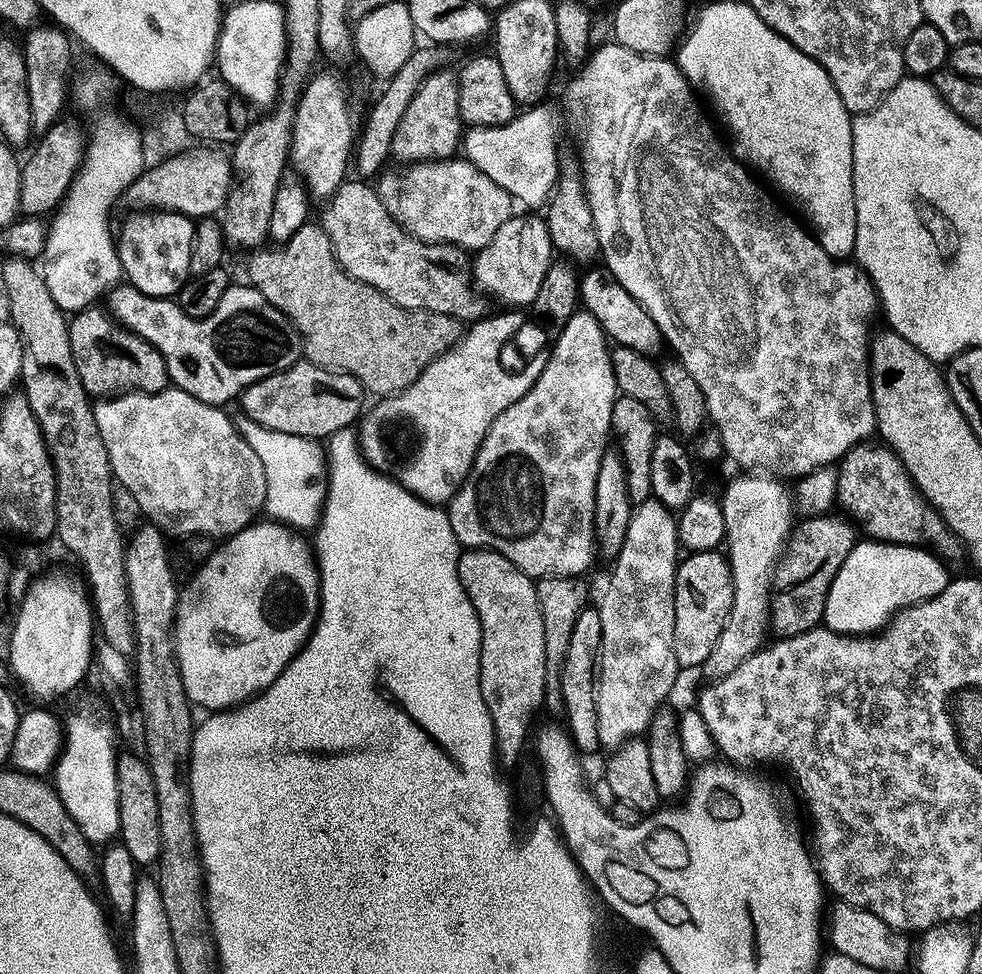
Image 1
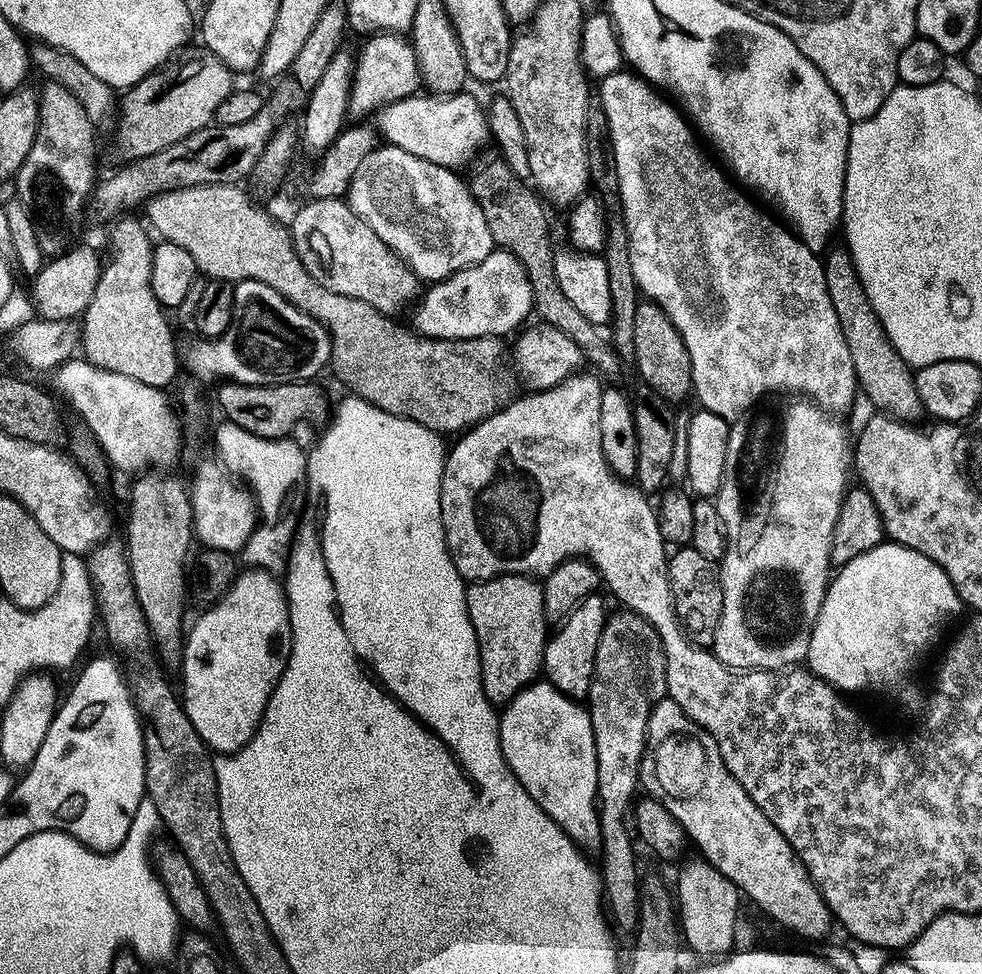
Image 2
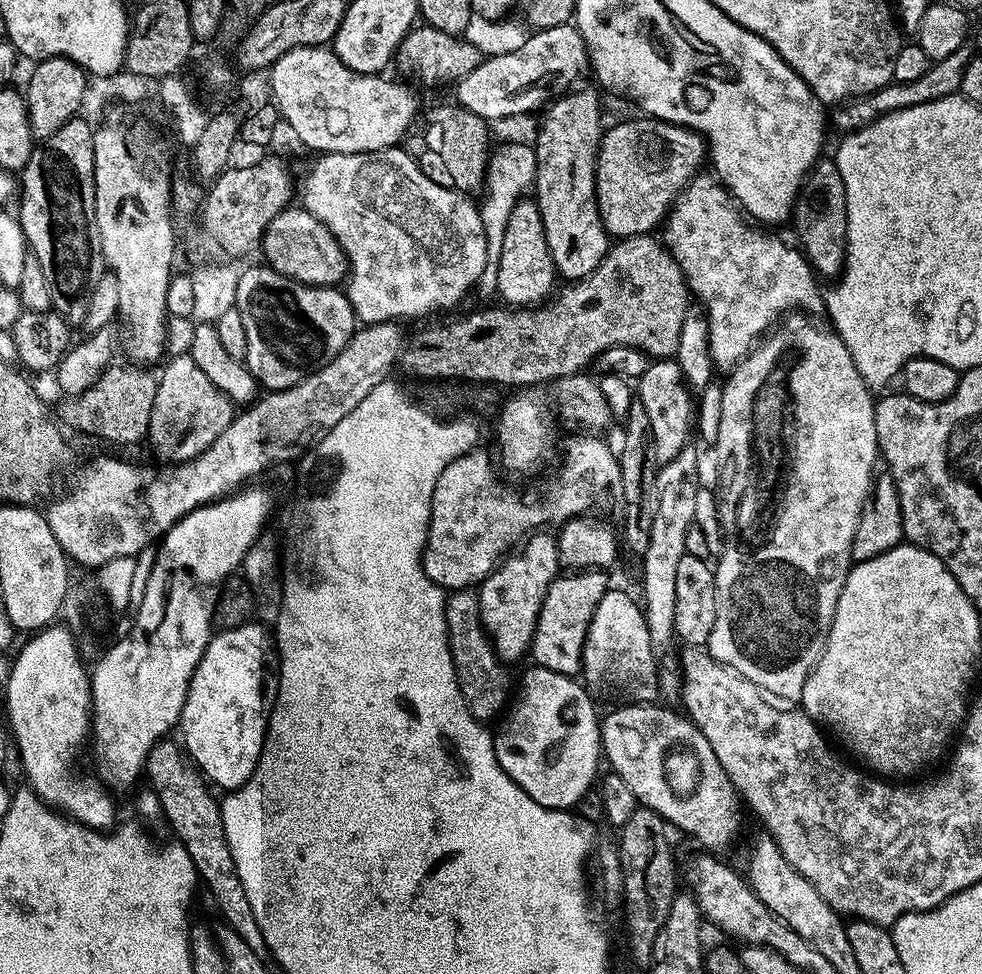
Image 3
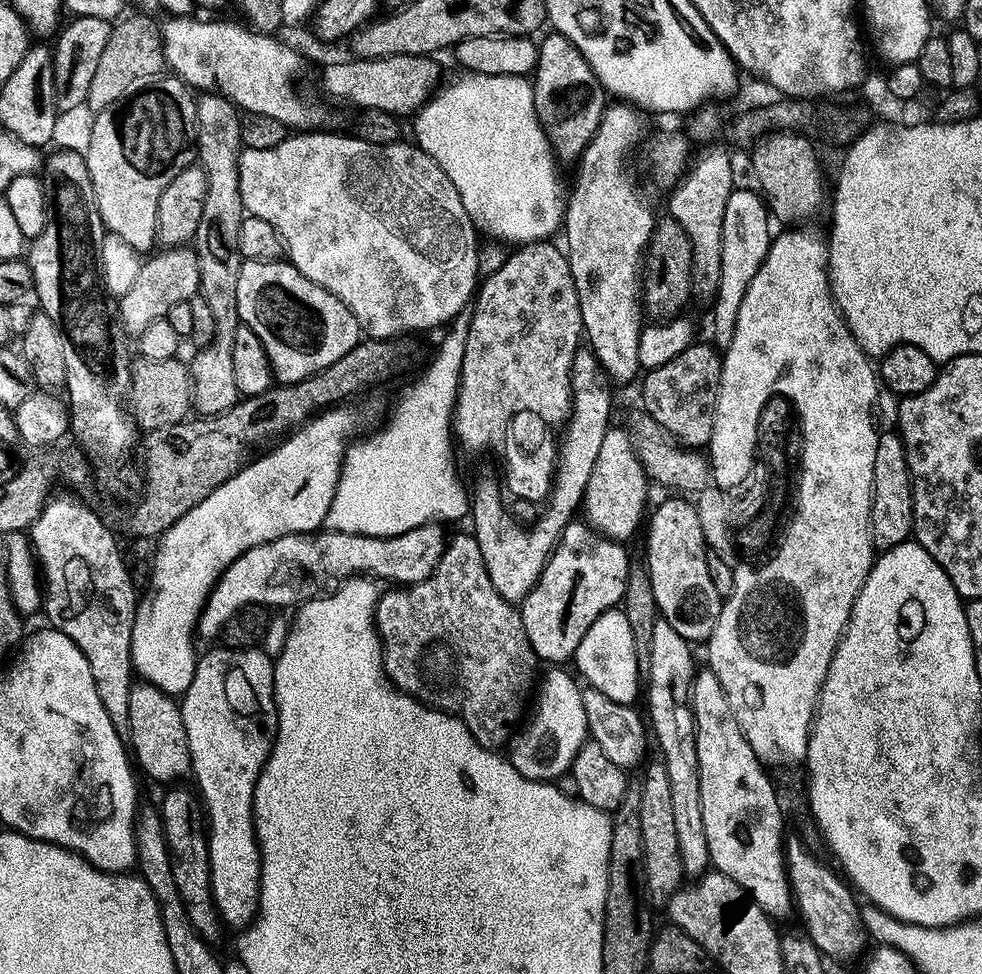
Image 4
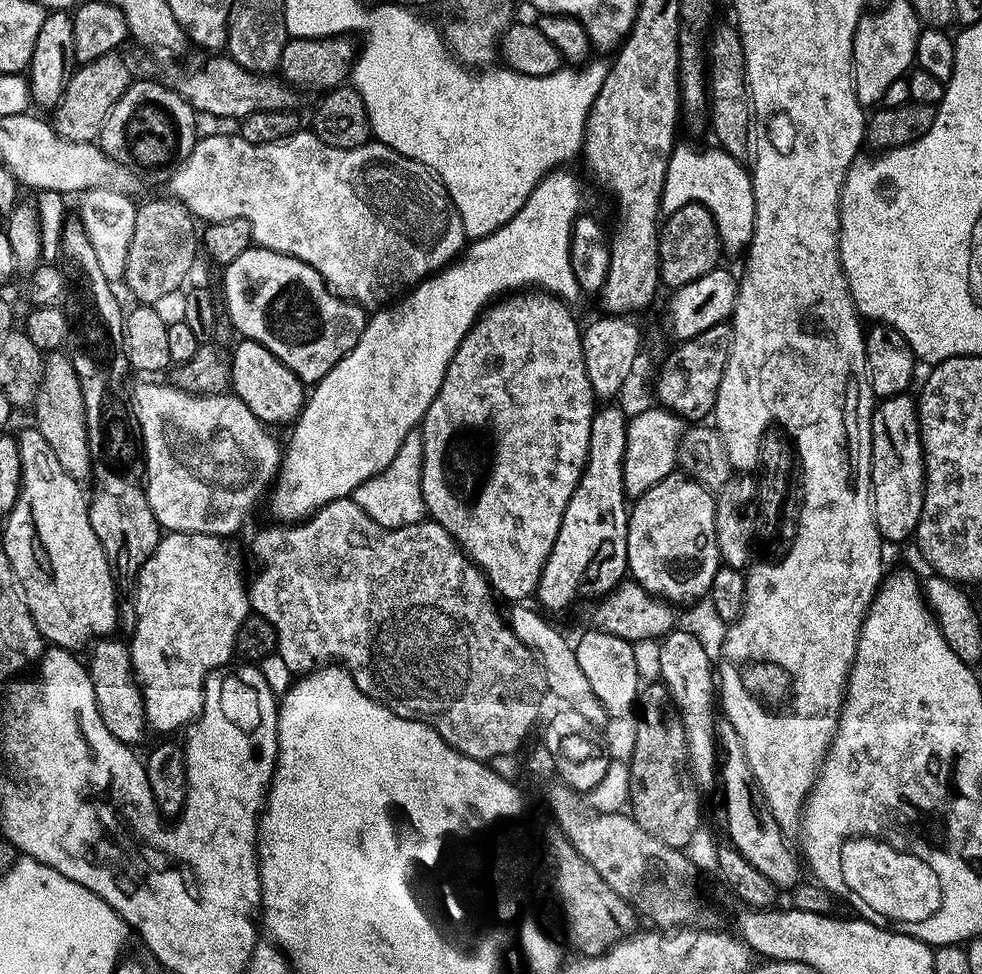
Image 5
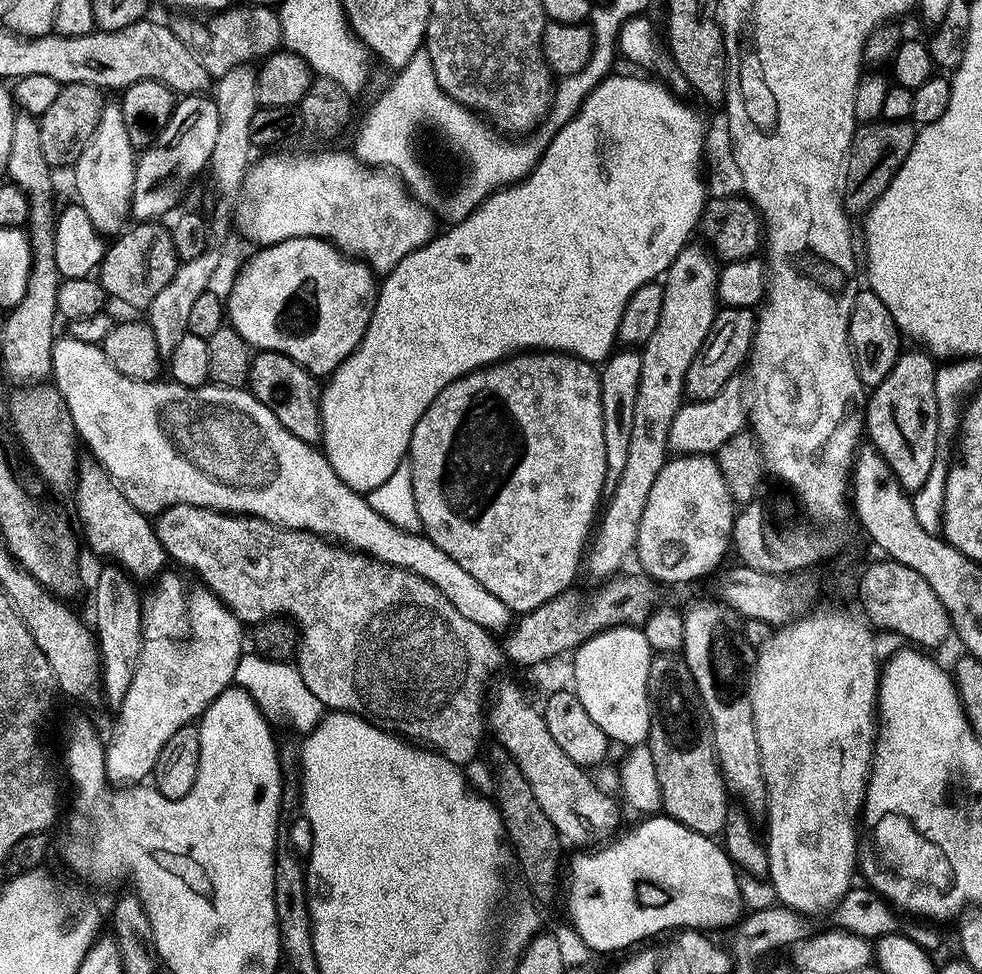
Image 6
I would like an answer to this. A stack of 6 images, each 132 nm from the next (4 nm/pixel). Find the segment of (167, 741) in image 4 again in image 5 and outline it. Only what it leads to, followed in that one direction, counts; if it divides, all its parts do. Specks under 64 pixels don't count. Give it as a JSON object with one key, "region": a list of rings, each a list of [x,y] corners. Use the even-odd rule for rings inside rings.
{"region":[[[115,638],[98,639],[91,645],[86,669],[92,685],[94,698],[98,702],[99,714],[102,715],[107,730],[123,744],[136,746],[148,732],[148,725],[144,715],[144,699],[140,693],[140,686],[136,683],[136,673],[132,670],[132,654],[120,640]]]}

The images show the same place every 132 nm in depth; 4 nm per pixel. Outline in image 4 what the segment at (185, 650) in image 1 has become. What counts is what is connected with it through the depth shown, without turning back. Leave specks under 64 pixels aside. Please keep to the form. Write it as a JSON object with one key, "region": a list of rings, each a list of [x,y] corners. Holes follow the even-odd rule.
{"region":[[[219,647],[197,659],[194,682],[190,682],[179,707],[185,722],[186,738],[189,739],[191,775],[196,776],[195,787],[206,809],[212,896],[216,899],[221,921],[240,930],[256,919],[256,910],[260,907],[260,846],[256,838],[256,824],[252,820],[252,799],[254,786],[276,741],[274,660],[259,647]]]}

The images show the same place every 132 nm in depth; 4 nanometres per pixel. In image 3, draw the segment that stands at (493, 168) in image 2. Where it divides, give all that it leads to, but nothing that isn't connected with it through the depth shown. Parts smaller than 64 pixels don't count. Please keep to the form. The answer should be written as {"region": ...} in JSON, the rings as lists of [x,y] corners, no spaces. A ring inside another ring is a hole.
{"region":[[[440,104],[429,110],[428,125],[421,132],[413,131],[407,137],[406,151],[414,157],[422,174],[426,174],[432,182],[451,186],[465,194],[479,193],[485,187],[488,170],[488,128],[489,121],[461,108],[459,104]]]}

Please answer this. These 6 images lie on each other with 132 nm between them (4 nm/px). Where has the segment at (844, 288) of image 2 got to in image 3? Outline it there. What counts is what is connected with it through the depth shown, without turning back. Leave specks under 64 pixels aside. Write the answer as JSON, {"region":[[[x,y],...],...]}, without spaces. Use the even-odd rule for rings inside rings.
{"region":[[[833,159],[817,161],[805,180],[800,196],[793,209],[793,223],[796,224],[801,251],[810,261],[812,269],[819,276],[835,279],[843,273],[845,254],[848,251],[846,238],[846,194],[845,183]]]}

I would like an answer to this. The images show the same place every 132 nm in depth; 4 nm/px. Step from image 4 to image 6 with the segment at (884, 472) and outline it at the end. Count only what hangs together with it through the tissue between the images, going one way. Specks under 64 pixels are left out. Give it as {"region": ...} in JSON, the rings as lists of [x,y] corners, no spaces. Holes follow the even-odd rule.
{"region":[[[923,350],[916,352],[901,351],[898,362],[894,362],[894,370],[882,378],[877,388],[871,389],[864,405],[864,426],[866,436],[871,447],[875,448],[878,454],[890,466],[894,478],[902,485],[904,491],[913,494],[926,482],[931,467],[938,460],[936,454],[936,443],[942,440],[942,433],[939,426],[938,398],[935,397],[935,378],[938,364],[929,353]]]}

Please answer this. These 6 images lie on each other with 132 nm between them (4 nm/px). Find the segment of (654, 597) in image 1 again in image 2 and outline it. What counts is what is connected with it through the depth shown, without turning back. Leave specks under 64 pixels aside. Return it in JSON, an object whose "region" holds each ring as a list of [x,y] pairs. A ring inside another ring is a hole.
{"region":[[[619,610],[604,621],[602,638],[596,651],[596,670],[592,674],[592,684],[588,687],[586,697],[590,705],[592,718],[592,733],[598,758],[598,786],[596,799],[600,813],[600,847],[598,855],[604,861],[598,864],[602,873],[602,900],[606,905],[607,915],[617,929],[631,933],[640,919],[640,878],[636,872],[636,852],[632,849],[634,836],[626,834],[625,819],[634,804],[632,795],[638,792],[640,782],[640,759],[644,753],[648,719],[652,707],[668,695],[666,678],[666,658],[664,657],[664,642],[656,632],[656,627],[646,618],[631,610]]]}

